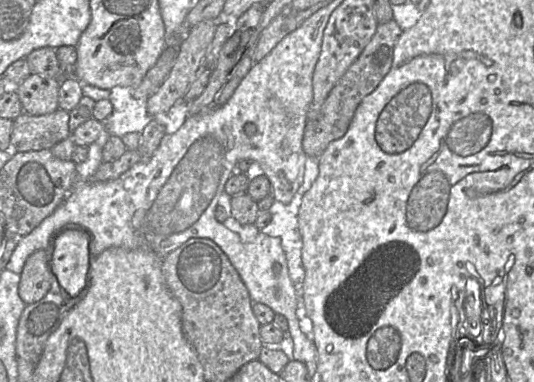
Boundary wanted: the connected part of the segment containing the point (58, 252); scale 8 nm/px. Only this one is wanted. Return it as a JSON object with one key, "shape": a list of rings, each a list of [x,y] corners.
{"shape":[[[68,229],[52,237],[45,250],[49,272],[55,275],[61,287],[72,297],[78,296],[88,285],[89,245],[90,240],[80,229]]]}

